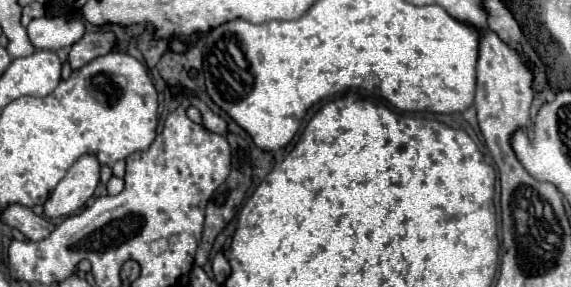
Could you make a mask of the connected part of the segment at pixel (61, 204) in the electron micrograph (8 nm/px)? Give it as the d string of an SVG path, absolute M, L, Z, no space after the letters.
M86 154L78 158L68 174L58 182L50 198L44 202L44 214L48 218L62 218L80 210L94 194L100 180L100 164L96 156Z

